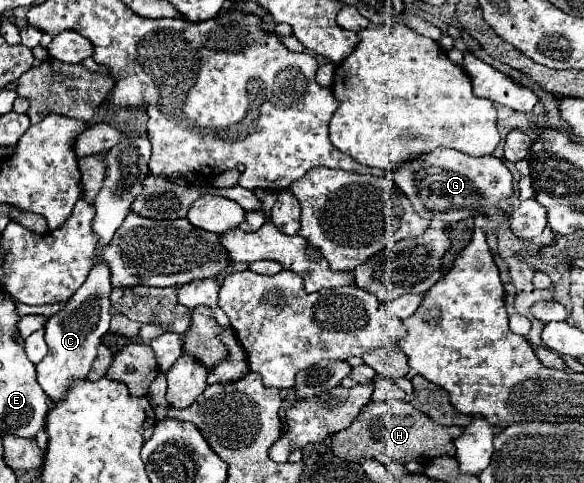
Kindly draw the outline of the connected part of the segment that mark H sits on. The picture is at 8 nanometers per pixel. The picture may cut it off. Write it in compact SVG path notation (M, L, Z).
M381 401L381 403L367 403L359 417L337 435L331 435L331 449L337 457L353 463L361 463L363 459L377 459L383 465L389 461L409 463L417 461L427 465L435 457L453 457L455 447L453 441L461 435L461 427L443 427L427 419L425 413L413 409L405 401Z

